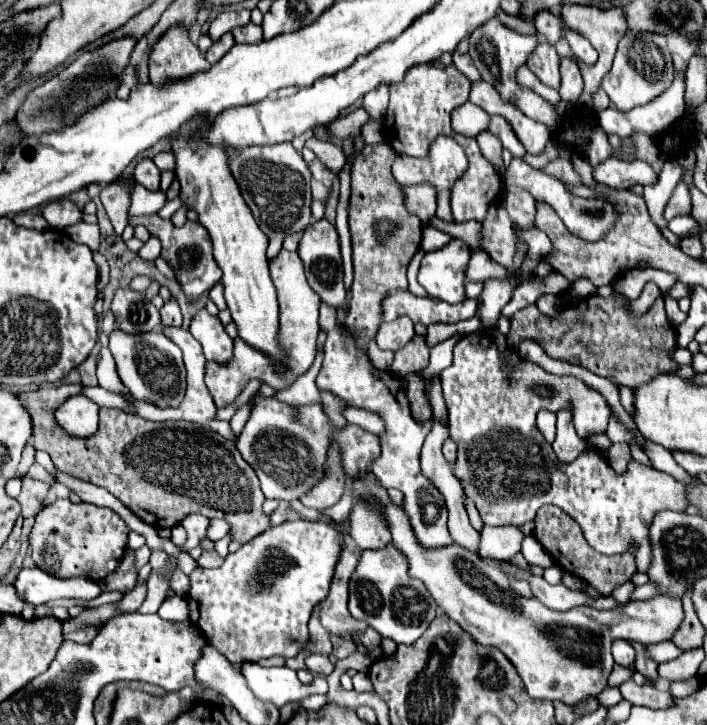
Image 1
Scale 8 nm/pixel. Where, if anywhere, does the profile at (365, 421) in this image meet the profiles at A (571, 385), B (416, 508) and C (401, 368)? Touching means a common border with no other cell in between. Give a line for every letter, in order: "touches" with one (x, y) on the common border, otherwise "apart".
A: apart
B: touches (371, 412)
C: apart

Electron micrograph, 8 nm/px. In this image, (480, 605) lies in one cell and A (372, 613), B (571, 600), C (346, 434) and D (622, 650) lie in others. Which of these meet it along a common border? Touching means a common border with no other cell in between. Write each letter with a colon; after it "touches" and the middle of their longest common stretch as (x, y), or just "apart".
A: touches (416, 578)
B: touches (571, 608)
C: touches (358, 475)
D: touches (611, 647)

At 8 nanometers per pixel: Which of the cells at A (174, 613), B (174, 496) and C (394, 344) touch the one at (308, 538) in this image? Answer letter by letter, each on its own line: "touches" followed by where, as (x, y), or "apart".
A: touches (188, 608)
B: touches (250, 540)
C: apart

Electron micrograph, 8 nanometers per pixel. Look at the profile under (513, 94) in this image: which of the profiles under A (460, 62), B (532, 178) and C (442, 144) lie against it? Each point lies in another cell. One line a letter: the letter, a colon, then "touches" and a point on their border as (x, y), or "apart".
A: touches (474, 64)
B: apart
C: apart

